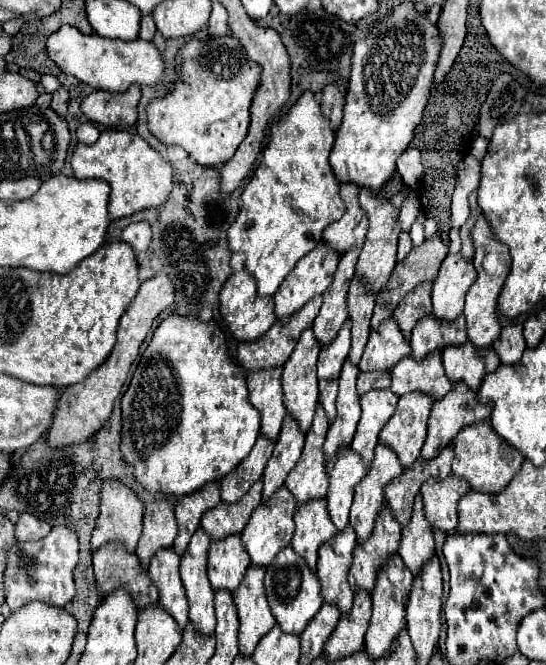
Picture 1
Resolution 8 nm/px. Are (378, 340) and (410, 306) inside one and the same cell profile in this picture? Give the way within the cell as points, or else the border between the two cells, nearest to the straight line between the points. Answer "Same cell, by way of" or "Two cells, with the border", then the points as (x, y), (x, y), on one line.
Two cells, with the border (392, 316), (395, 318), (395, 321), (397, 321), (397, 323), (399, 324), (399, 327), (401, 328), (403, 335), (408, 340), (410, 340)

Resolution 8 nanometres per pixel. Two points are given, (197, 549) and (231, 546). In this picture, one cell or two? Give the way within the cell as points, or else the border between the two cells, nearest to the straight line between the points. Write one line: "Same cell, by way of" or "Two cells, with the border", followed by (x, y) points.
Two cells, with the border (212, 540), (210, 542), (210, 547), (208, 550), (207, 571), (209, 581), (211, 582), (211, 585), (213, 586), (213, 589), (216, 592)

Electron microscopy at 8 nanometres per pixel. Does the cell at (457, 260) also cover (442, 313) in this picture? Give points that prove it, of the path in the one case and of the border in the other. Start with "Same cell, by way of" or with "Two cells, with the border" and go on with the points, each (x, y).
Same cell, by way of (450, 261), (447, 295)

